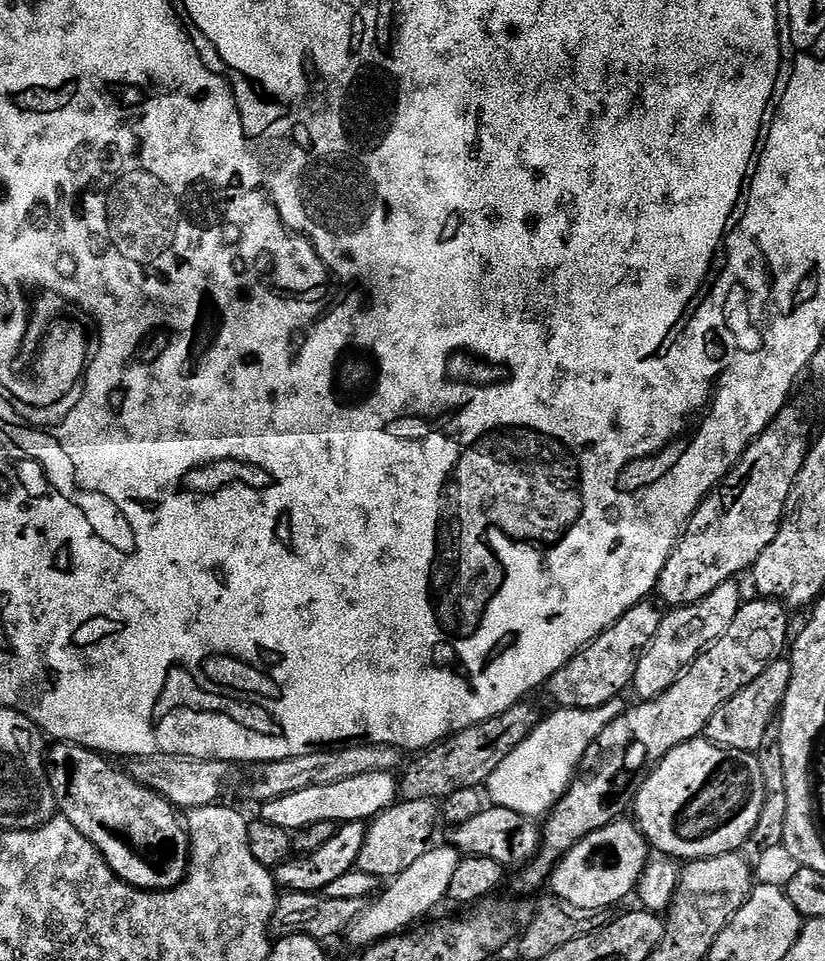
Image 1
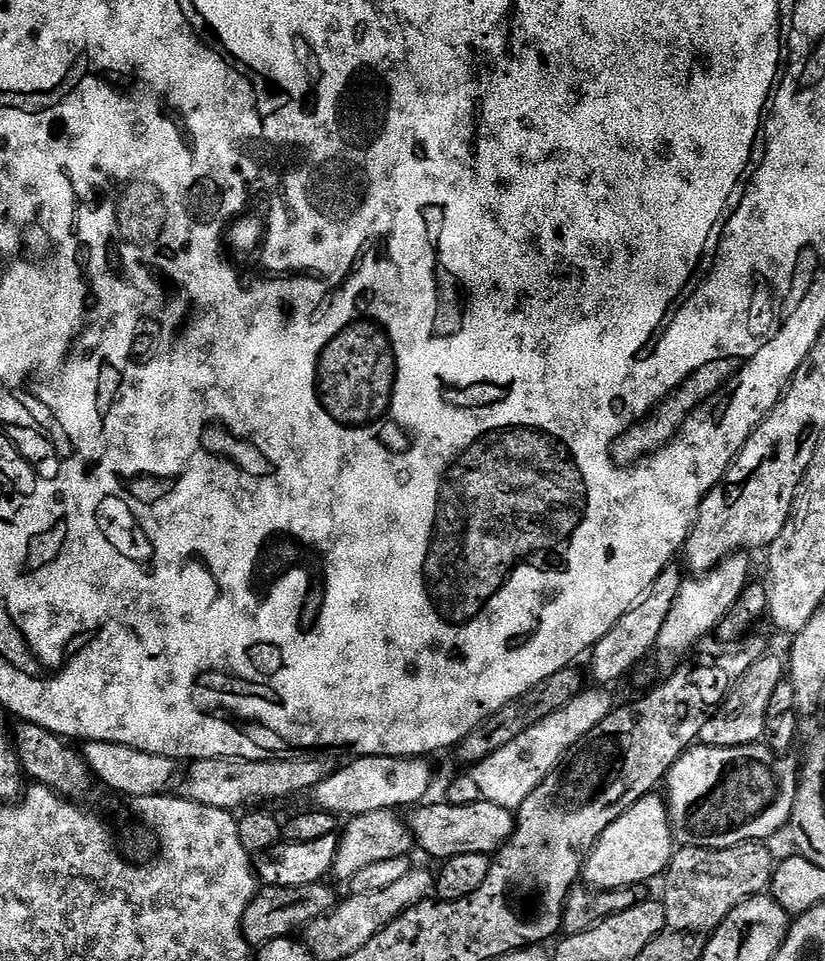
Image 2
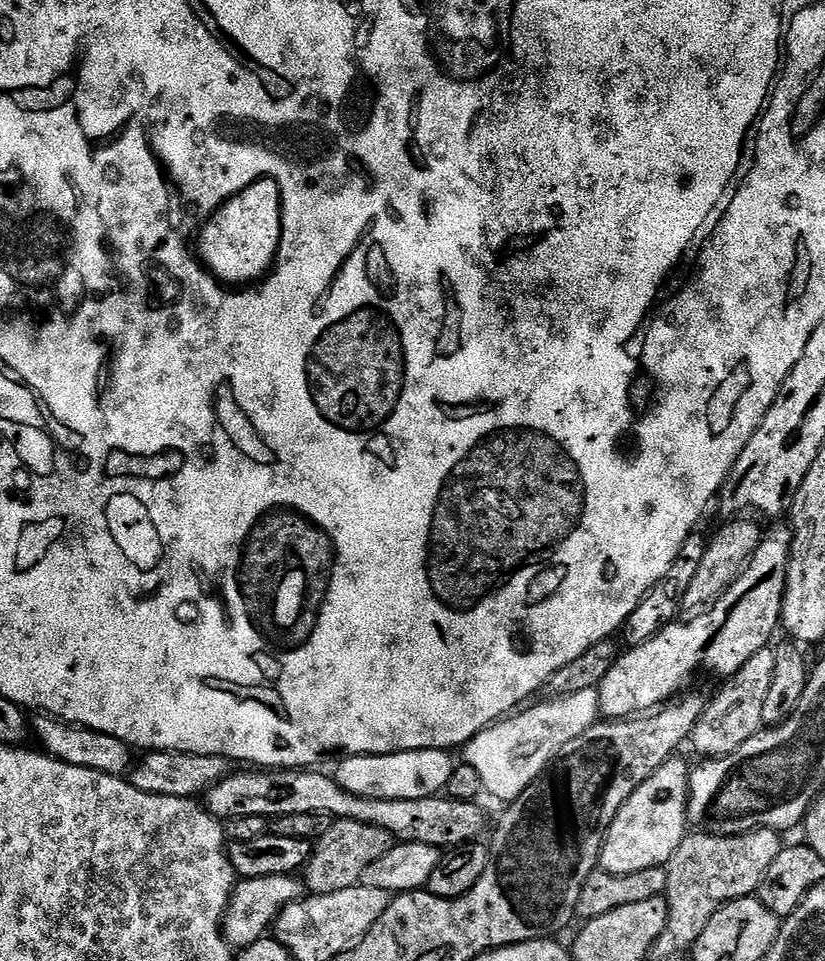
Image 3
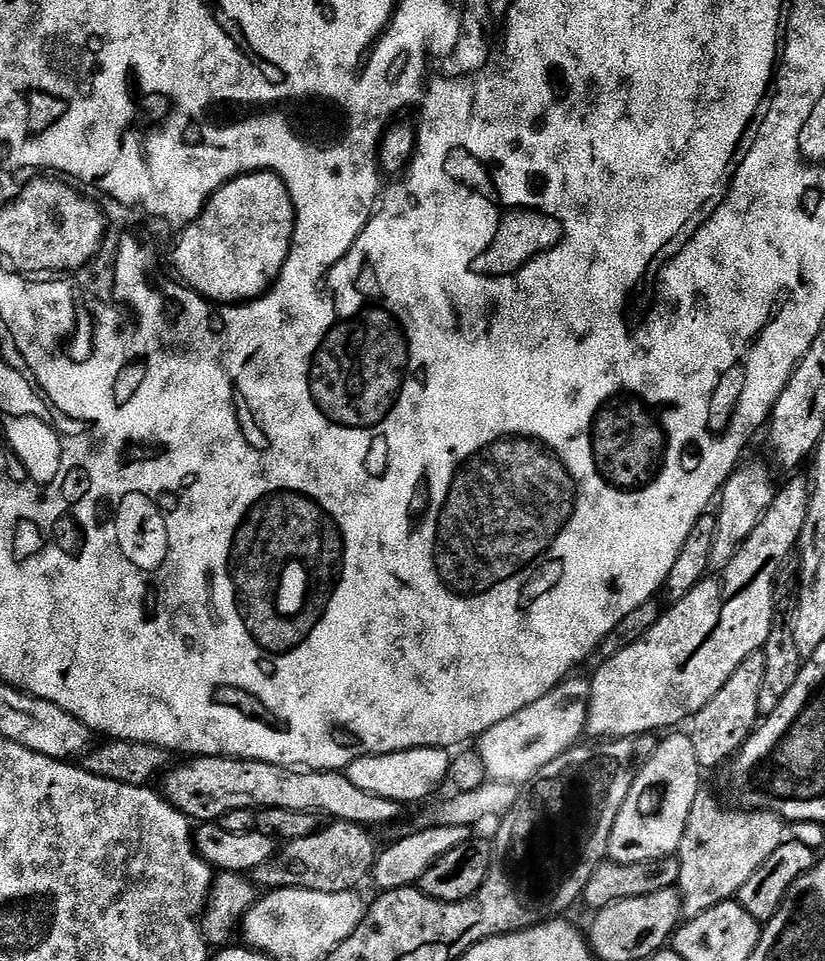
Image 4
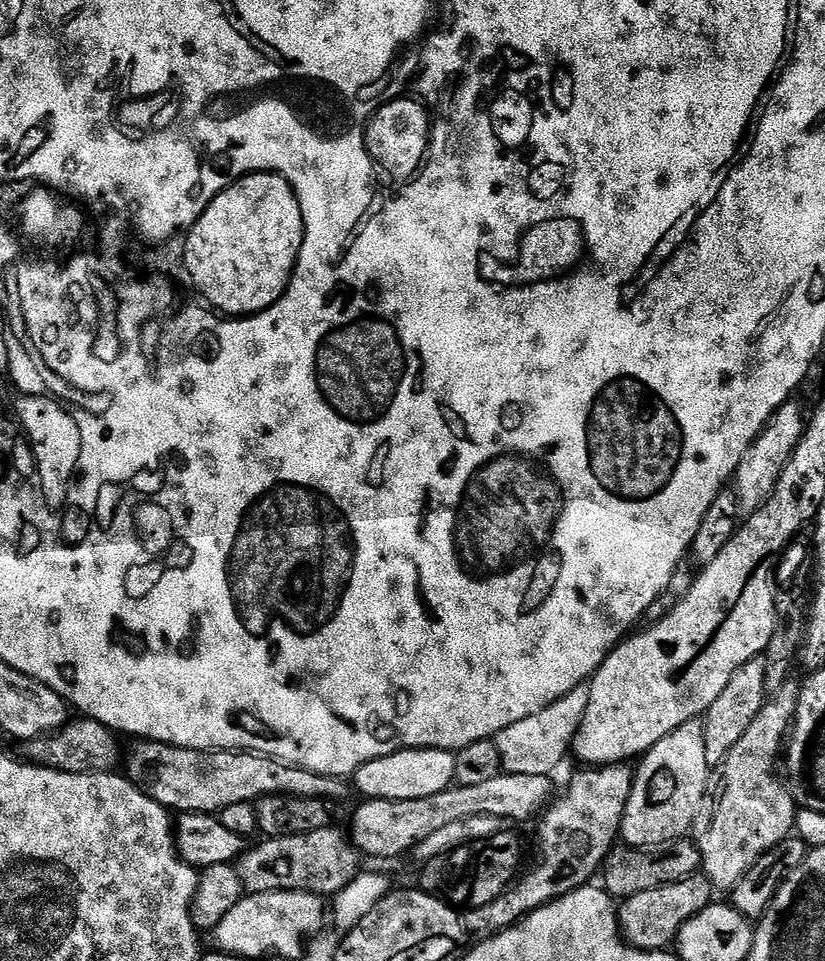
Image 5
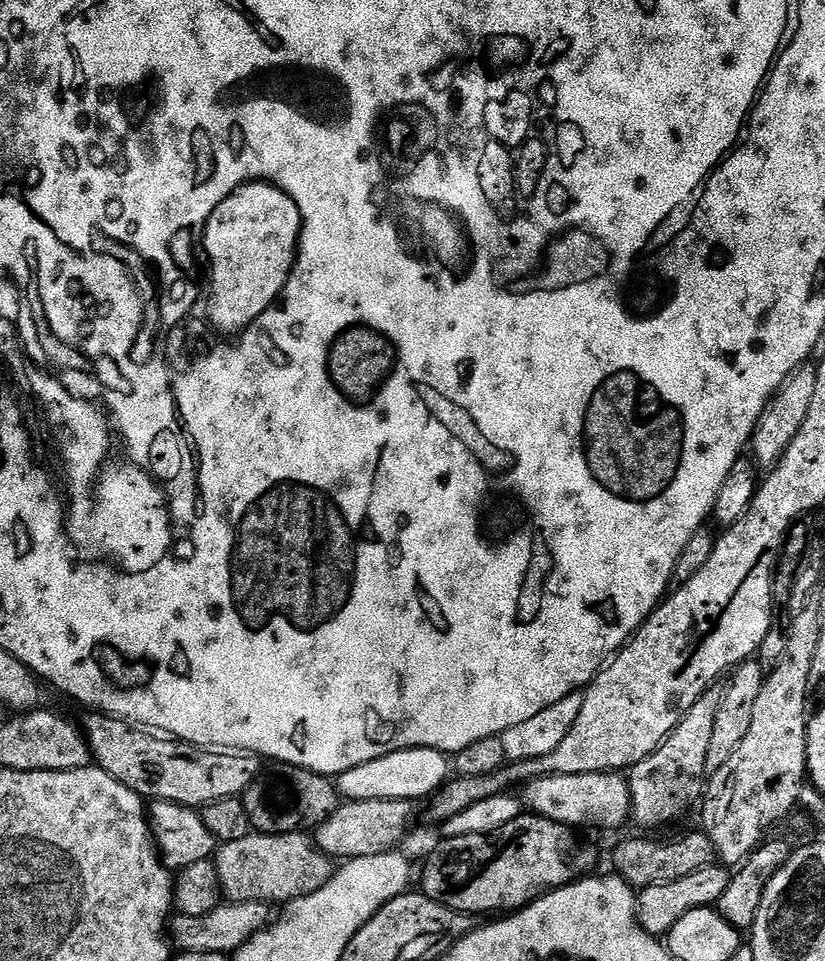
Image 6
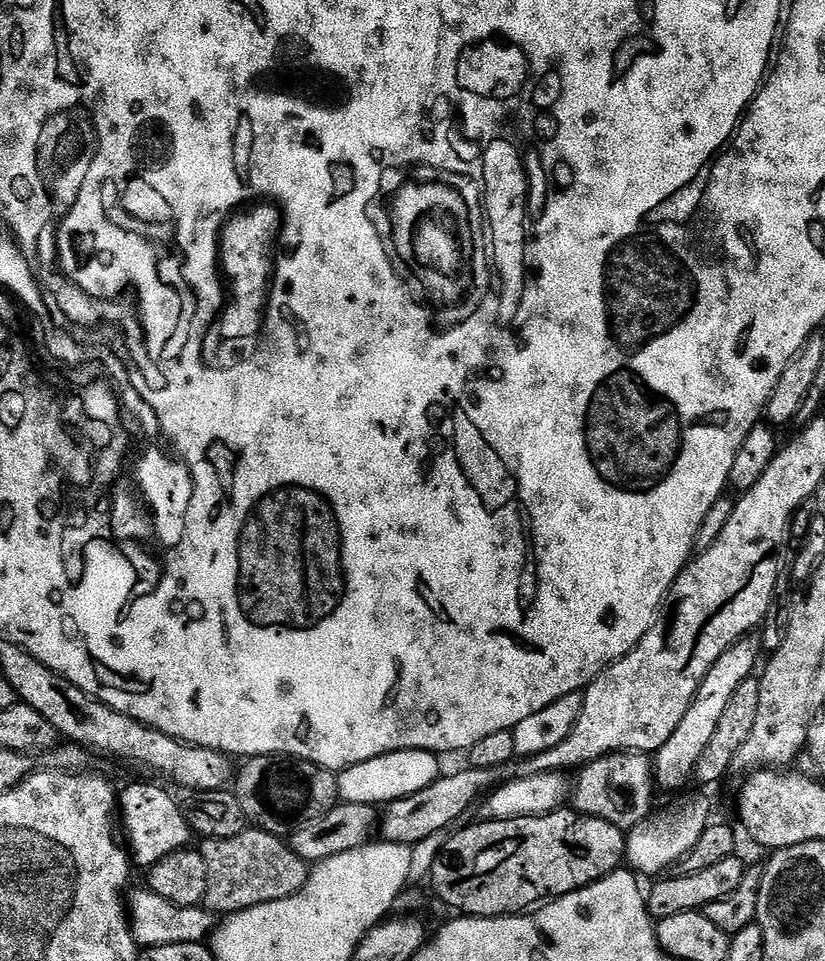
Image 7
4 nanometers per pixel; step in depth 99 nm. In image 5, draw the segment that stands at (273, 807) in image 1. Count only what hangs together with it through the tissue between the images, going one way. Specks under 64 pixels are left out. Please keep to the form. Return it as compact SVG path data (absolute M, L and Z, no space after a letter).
M414 748L407 752L395 752L377 760L366 762L354 774L356 788L361 797L374 800L409 800L426 798L453 787L454 755L437 748Z

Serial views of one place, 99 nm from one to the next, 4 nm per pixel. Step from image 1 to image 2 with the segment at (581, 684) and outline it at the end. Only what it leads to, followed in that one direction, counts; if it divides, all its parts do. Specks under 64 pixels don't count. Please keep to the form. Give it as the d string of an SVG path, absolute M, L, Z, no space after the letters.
M679 563L668 564L662 570L662 574L654 578L654 582L648 588L648 593L641 598L640 603L635 604L626 614L622 614L614 630L610 630L606 638L602 638L592 647L590 653L592 676L600 683L597 685L612 686L608 684L622 679L631 668L638 667L648 655L653 655L658 642L658 634L662 634L662 625L666 623L666 614L670 614L674 606L674 598L678 598L678 590L682 590L685 579L685 569Z

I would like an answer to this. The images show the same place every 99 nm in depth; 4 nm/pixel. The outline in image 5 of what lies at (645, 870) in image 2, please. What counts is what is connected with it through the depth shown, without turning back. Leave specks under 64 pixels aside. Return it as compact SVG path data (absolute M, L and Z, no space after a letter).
M699 719L678 726L639 761L632 778L630 798L624 807L619 839L629 848L653 848L687 837L708 785L704 725Z

